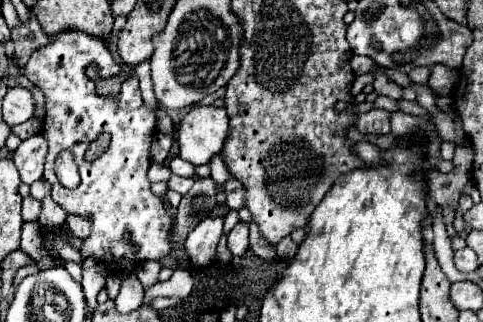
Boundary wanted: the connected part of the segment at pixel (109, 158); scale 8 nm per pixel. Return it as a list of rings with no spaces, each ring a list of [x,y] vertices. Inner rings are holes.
[[[61,32],[51,38],[51,44],[33,52],[23,74],[43,90],[45,94],[45,126],[43,136],[49,142],[49,154],[45,160],[43,178],[51,184],[53,200],[65,210],[81,218],[91,218],[91,234],[83,240],[83,260],[93,256],[97,262],[105,262],[111,270],[119,270],[131,262],[161,260],[171,252],[171,228],[173,218],[165,210],[159,196],[151,192],[147,170],[151,166],[149,150],[155,138],[157,114],[149,110],[141,98],[139,78],[129,74],[121,84],[119,100],[101,98],[95,92],[99,78],[113,78],[123,72],[101,38],[85,32]],[[101,134],[111,134],[109,148],[101,154],[101,160],[85,160],[85,150]],[[61,150],[71,150],[79,164],[81,184],[69,190],[59,184],[53,166]]]

